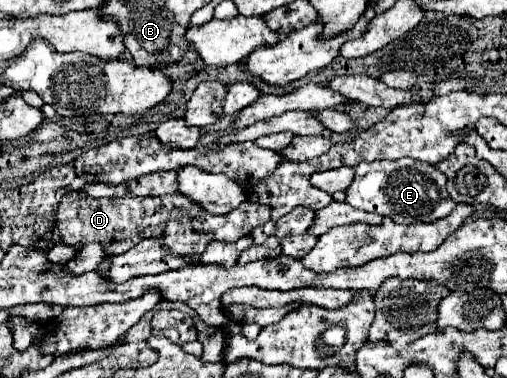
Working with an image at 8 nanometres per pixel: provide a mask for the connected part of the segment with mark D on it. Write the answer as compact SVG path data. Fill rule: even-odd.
M84 191L68 193L58 207L58 221L62 241L80 251L88 243L100 243L104 255L122 255L130 247L138 245L142 239L158 237L174 251L174 255L190 255L190 259L198 259L206 245L212 241L210 233L196 233L190 227L190 221L200 211L200 205L192 203L182 193L138 199L138 197L122 197L122 199L94 199Z

